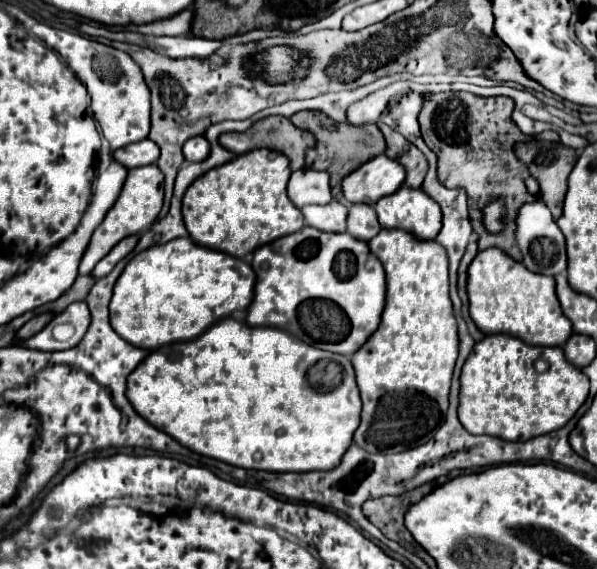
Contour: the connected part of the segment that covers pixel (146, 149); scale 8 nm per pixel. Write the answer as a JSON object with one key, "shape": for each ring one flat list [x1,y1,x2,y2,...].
{"shape":[[143,139,143,141,131,143,127,147,121,147,121,149,113,151,113,159,119,161,127,169,153,165,159,159,159,147,151,139]]}

